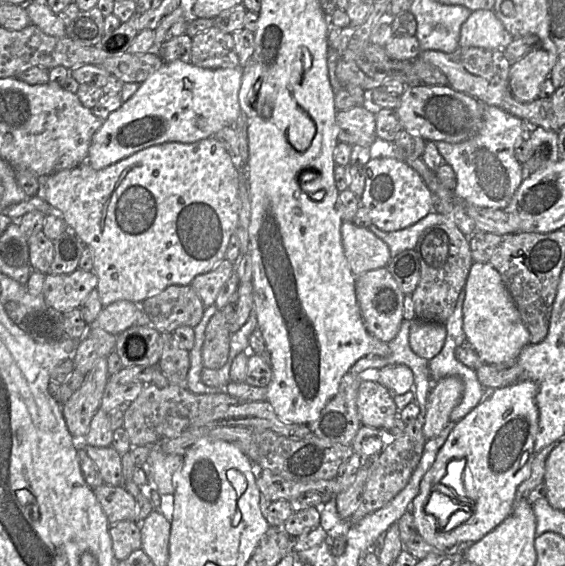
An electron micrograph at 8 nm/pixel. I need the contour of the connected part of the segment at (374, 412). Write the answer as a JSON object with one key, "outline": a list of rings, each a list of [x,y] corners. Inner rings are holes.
{"outline":[[[362,381],[356,400],[361,424],[376,429],[390,429],[398,414],[393,396],[377,381]]]}

